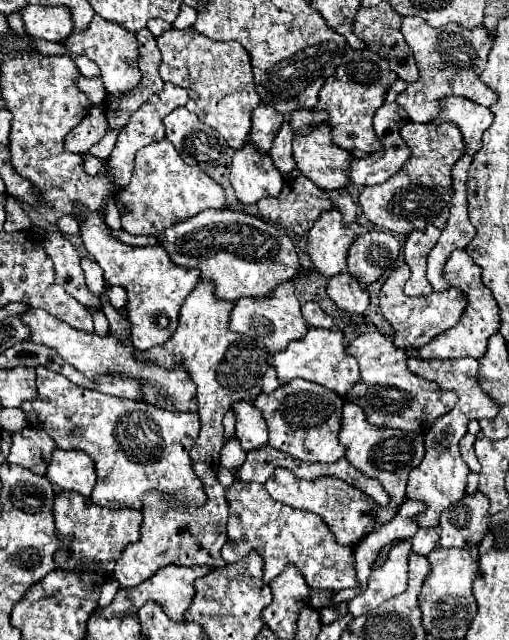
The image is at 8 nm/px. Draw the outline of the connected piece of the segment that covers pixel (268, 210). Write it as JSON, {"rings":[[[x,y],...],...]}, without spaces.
{"rings":[[[305,175],[287,179],[287,181],[283,183],[281,193],[279,193],[277,197],[265,197],[265,199],[261,199],[257,205],[259,205],[259,213],[261,213],[267,221],[279,223],[279,225],[283,225],[285,229],[289,229],[289,231],[293,231],[293,233],[297,233],[297,235],[305,235],[305,233],[311,229],[311,225],[315,223],[315,219],[317,219],[325,209],[337,207],[337,209],[343,213],[345,221],[349,221],[349,223],[353,223],[355,211],[357,211],[357,205],[355,205],[355,201],[351,199],[351,195],[349,195],[347,191],[343,191],[343,189],[341,189],[341,191],[325,191],[325,189],[319,189],[319,187],[317,187],[311,179],[307,179]]]}

